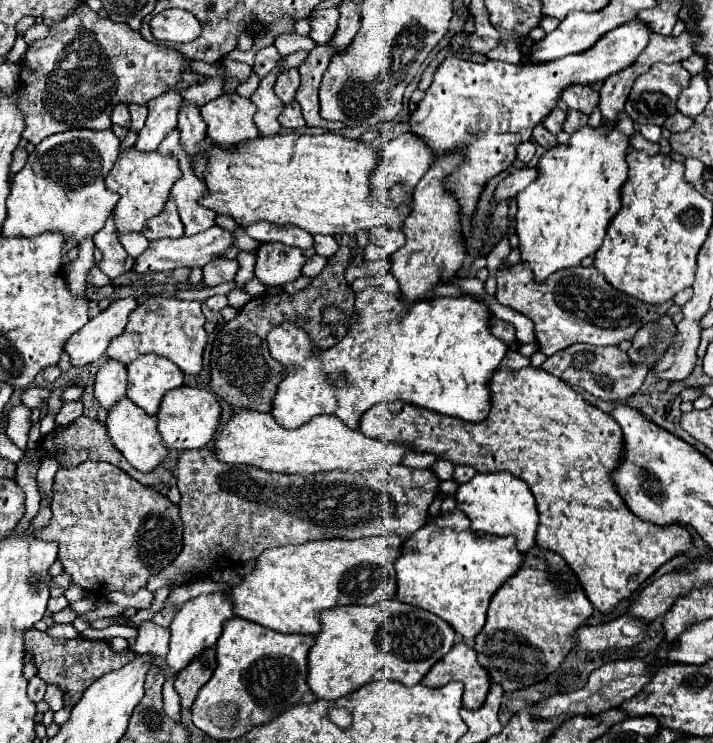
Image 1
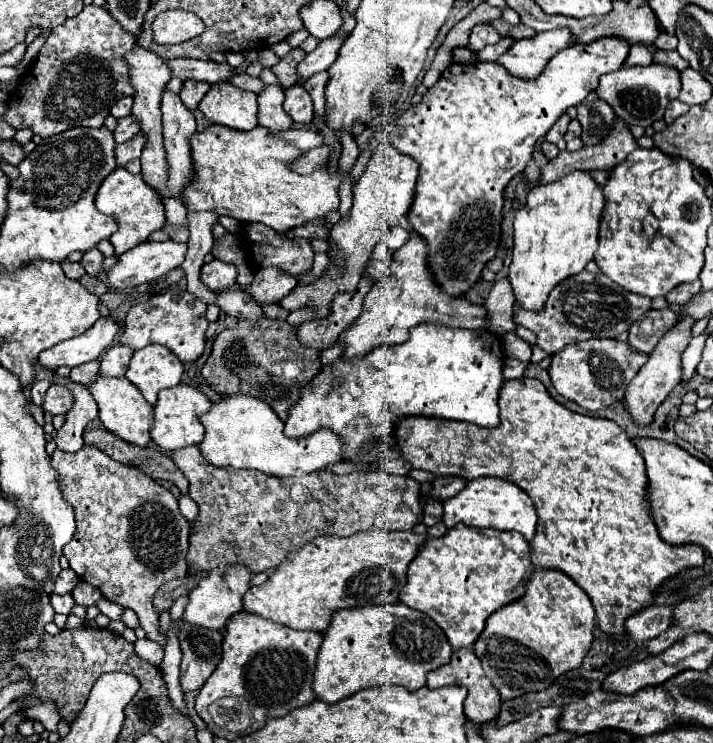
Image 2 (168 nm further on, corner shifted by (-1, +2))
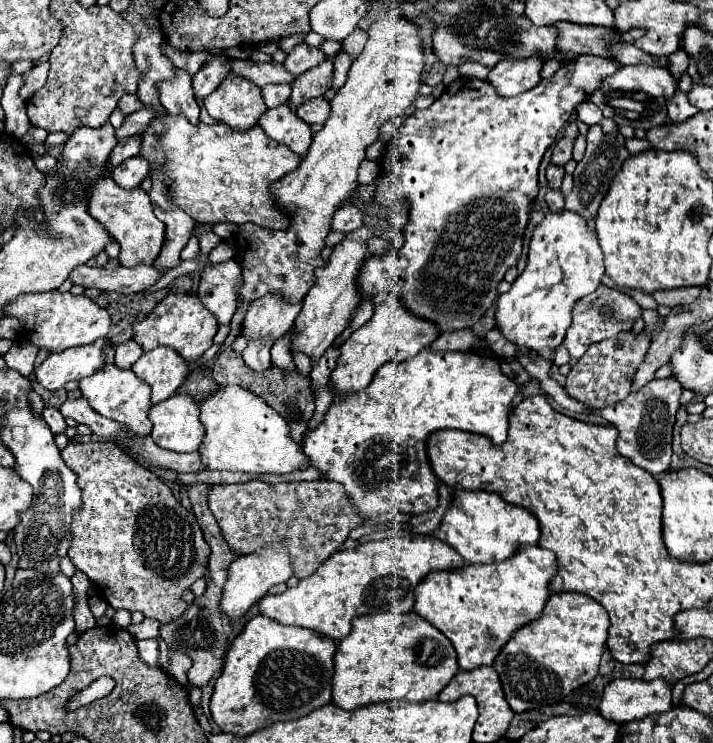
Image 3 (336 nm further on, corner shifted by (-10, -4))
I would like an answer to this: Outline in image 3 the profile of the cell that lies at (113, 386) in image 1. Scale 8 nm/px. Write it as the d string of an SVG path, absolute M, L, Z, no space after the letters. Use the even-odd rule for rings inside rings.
M126 340L116 346L116 366L118 368L132 368L132 364L142 356L142 348L134 340Z

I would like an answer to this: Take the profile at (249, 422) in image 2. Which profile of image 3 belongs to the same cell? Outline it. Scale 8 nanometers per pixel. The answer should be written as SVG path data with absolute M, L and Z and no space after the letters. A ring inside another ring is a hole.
M220 386L214 394L200 402L202 424L206 428L200 460L208 470L254 472L254 474L286 474L304 470L310 460L302 454L300 446L290 438L290 428L274 408L260 396L242 386Z

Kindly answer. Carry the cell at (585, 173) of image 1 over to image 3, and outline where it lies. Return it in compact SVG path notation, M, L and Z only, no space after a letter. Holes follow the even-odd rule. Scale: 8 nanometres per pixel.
M568 210L560 214L550 212L532 234L524 272L496 302L496 328L516 346L516 356L534 352L554 362L554 350L570 328L574 304L598 288L602 274L602 250L596 234L588 230L588 222Z

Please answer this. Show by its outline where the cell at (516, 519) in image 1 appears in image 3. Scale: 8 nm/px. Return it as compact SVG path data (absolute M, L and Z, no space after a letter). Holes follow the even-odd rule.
M454 490L450 506L448 506L446 514L442 516L440 526L432 534L438 540L450 544L466 562L472 562L472 564L492 564L492 562L502 562L502 560L514 556L522 546L536 546L538 538L540 538L540 526L538 526L538 520L530 512L526 512L520 506L504 502L494 492L484 492L484 490Z

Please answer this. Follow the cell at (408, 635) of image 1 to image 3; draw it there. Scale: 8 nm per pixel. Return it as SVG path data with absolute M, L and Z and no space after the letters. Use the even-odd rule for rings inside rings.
M416 612L366 614L352 620L352 630L338 642L334 656L332 702L344 710L358 706L408 700L436 700L440 690L460 670L452 642Z

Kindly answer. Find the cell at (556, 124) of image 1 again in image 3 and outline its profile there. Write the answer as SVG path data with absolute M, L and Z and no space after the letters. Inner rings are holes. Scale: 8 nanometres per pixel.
M570 122L562 134L562 138L556 142L554 150L552 150L552 158L550 162L552 164L558 164L558 166L566 166L566 162L572 158L572 144L578 136L578 126L576 122Z

